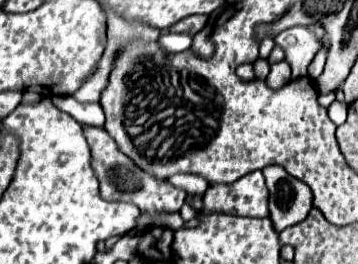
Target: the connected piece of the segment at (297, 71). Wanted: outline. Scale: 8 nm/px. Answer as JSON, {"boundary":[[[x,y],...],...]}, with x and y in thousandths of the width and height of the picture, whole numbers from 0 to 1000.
{"boundary":[[[807,106],[768,136],[768,167],[796,189],[796,227],[813,250],[813,295],[835,303],[858,288],[858,258],[891,189],[891,152],[863,106]]]}

